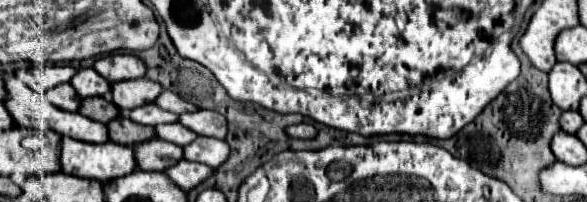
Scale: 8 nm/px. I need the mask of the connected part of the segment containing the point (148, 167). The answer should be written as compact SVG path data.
M162 139L144 141L140 145L134 145L132 149L142 171L164 171L176 165L184 157L184 151L180 145L174 145Z

